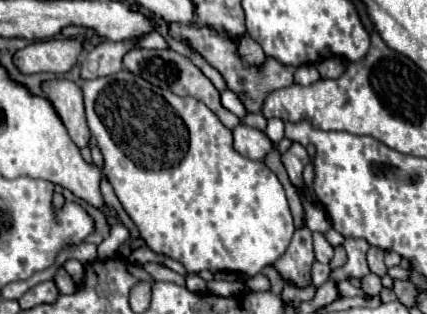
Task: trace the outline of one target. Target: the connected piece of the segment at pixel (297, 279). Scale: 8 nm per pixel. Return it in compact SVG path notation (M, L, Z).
M307 227L297 229L287 251L273 263L273 267L285 277L287 281L295 283L297 287L305 287L311 281L311 263L313 257L313 243L311 231Z

